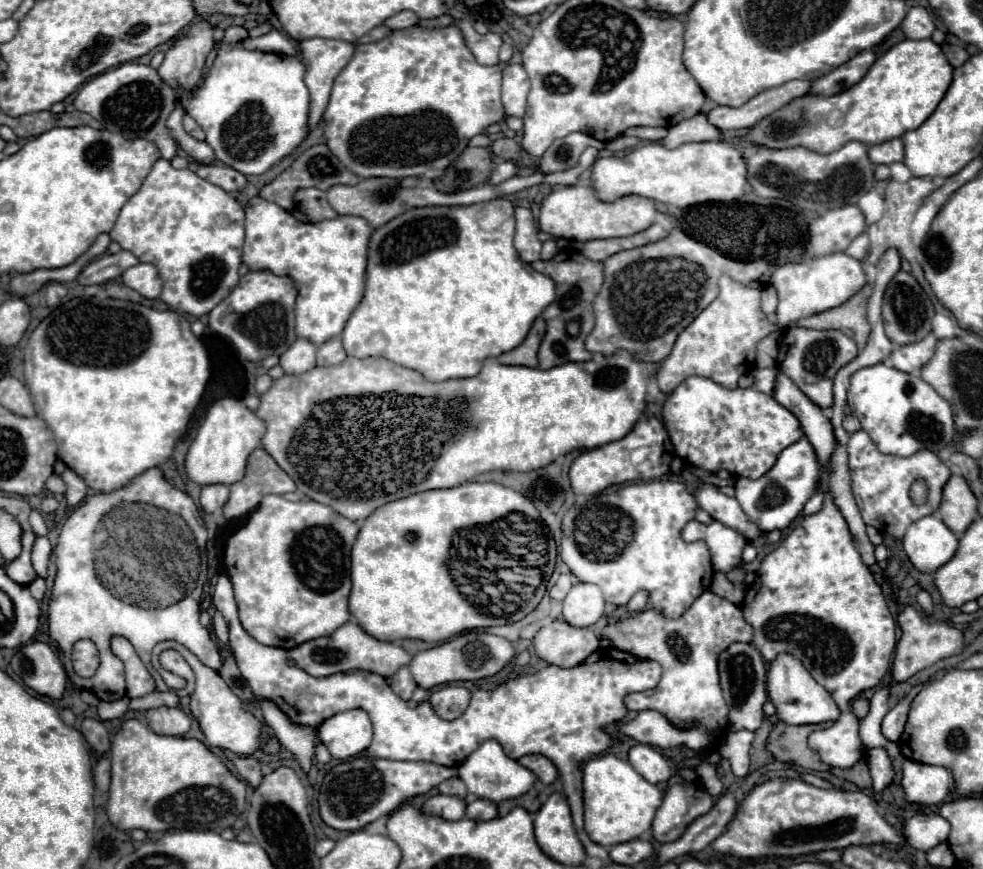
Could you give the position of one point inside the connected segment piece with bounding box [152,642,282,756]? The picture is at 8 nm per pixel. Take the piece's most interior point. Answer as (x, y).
(225, 723)

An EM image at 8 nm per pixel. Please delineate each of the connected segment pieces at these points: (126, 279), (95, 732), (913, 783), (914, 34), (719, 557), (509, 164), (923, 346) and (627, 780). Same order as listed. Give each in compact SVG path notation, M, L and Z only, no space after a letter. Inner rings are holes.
M136 264L122 274L122 282L144 298L158 298L162 292L162 280L152 264Z
M86 718L82 722L82 734L86 738L86 742L100 754L106 754L110 748L110 734L106 730L106 726L100 720L94 718Z
M914 760L902 762L904 798L914 804L940 804L954 788L950 770Z
M922 6L910 8L908 14L906 14L906 18L902 20L900 28L902 28L902 32L906 34L906 38L912 38L912 40L930 38L932 32L936 30L932 14L930 14L926 8L922 8Z
M696 520L688 522L682 530L686 542L704 540L712 552L712 564L718 572L728 572L742 564L742 548L746 538L724 524L700 524Z
M502 160L502 162L498 162L498 164L494 166L492 176L490 176L490 180L488 180L486 184L498 186L500 182L504 182L504 180L516 176L520 170L522 170L522 166L520 166L516 160Z
M928 334L924 340L916 342L916 344L906 344L906 346L898 346L890 358L888 364L894 366L900 372L908 372L914 374L918 372L924 364L928 364L928 360L934 356L938 338L934 334Z
M614 754L590 758L582 770L584 788L584 830L590 840L610 848L620 842L628 842L650 830L654 814L662 804L662 792L644 780L628 760L620 760Z

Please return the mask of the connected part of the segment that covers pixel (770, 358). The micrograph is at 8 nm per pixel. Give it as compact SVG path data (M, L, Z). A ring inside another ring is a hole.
M776 328L776 330L770 332L764 340L760 340L758 352L756 352L756 364L758 364L760 368L772 368L772 366L776 366L776 356L778 356L780 338L782 338L782 332Z

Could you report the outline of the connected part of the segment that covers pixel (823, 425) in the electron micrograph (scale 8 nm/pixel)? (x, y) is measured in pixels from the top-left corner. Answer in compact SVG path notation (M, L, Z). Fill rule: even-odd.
M780 370L776 374L776 392L772 392L772 396L800 420L800 424L804 428L804 436L814 446L820 464L828 468L830 456L832 456L834 446L836 446L836 438L834 438L830 420Z

